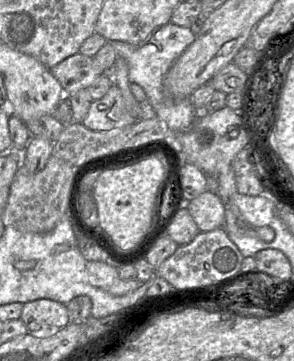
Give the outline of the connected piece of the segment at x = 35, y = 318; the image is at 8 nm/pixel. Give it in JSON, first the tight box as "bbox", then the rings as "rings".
{"bbox":[20,299,69,332],"rings":[[[38,299],[23,304],[20,319],[28,332],[38,332],[51,327],[66,327],[69,324],[69,313],[66,304],[51,299]]]}

